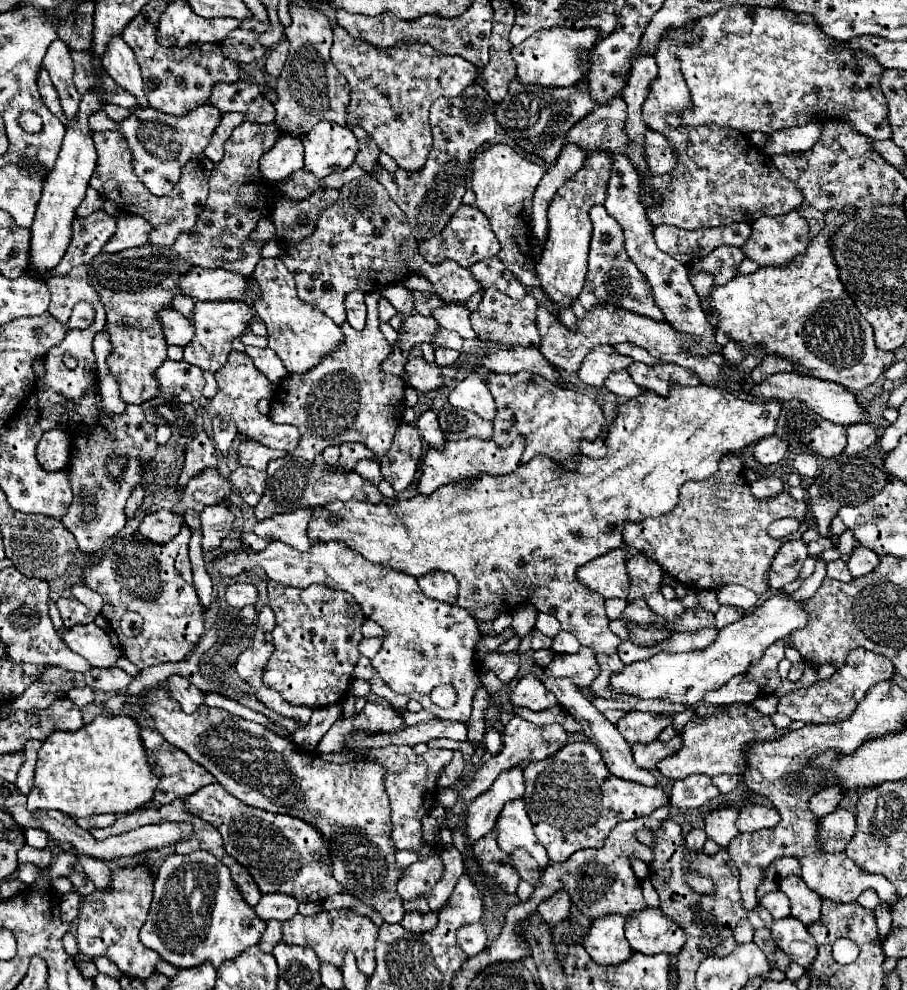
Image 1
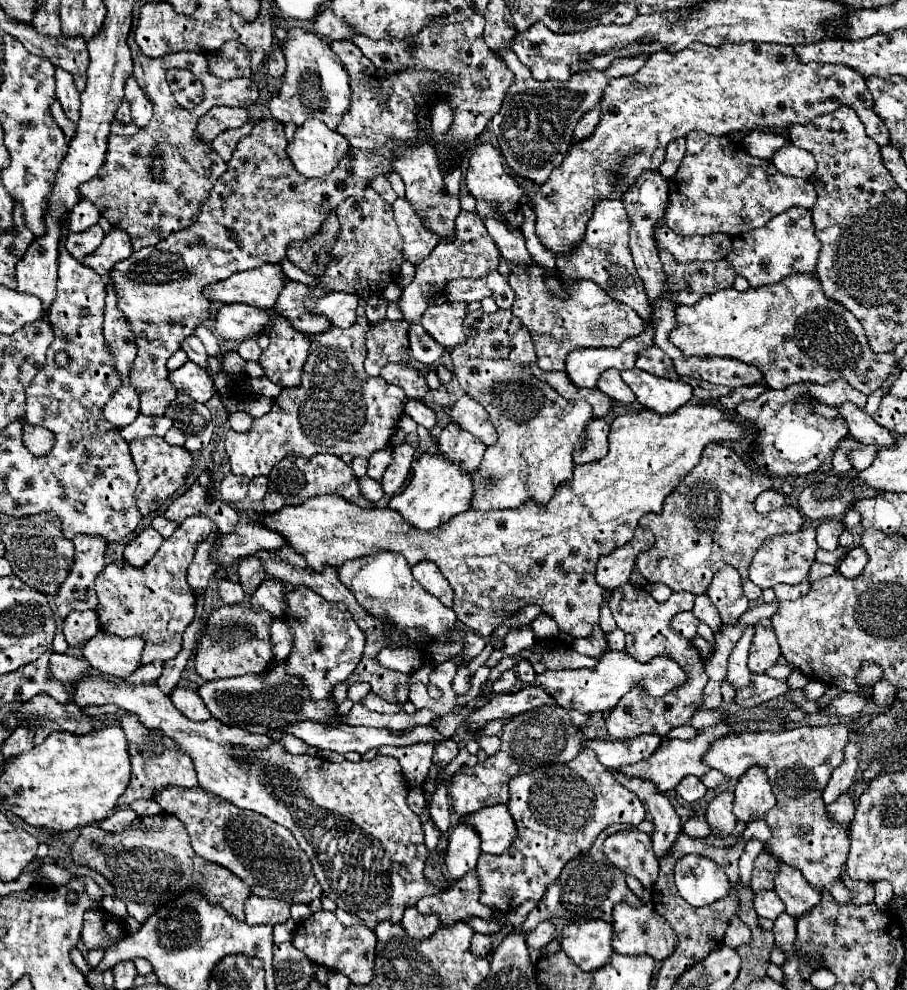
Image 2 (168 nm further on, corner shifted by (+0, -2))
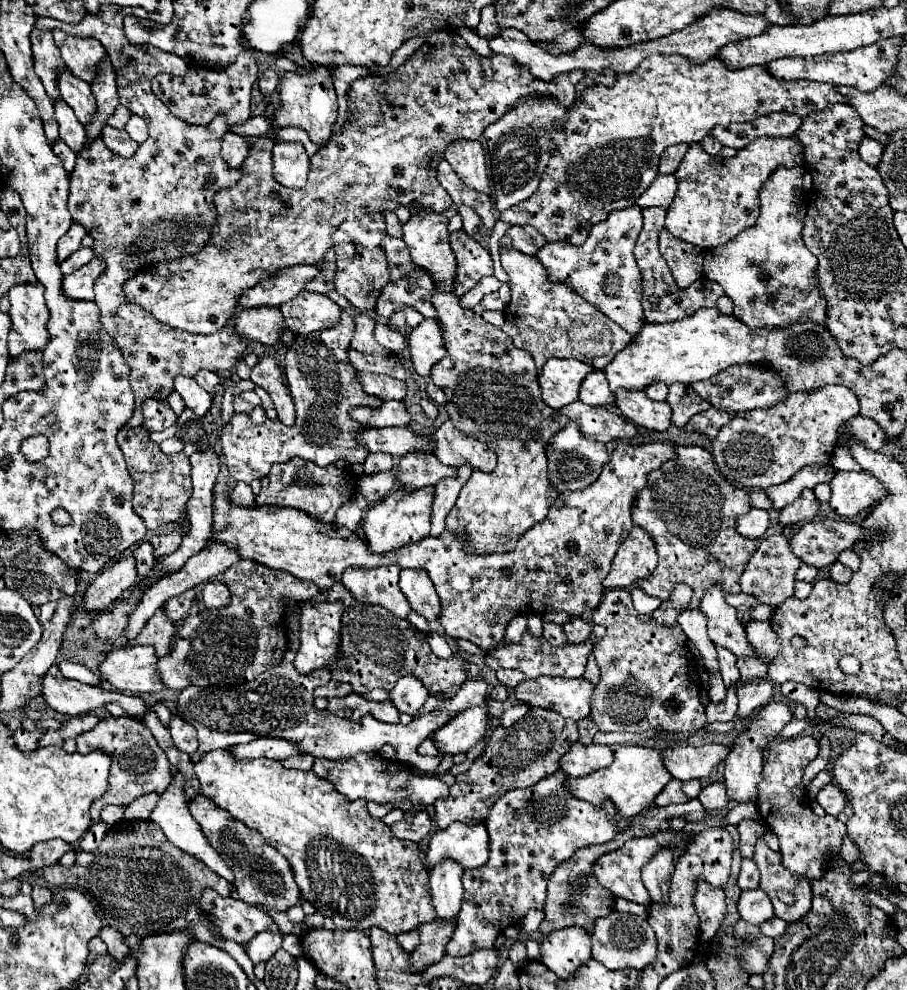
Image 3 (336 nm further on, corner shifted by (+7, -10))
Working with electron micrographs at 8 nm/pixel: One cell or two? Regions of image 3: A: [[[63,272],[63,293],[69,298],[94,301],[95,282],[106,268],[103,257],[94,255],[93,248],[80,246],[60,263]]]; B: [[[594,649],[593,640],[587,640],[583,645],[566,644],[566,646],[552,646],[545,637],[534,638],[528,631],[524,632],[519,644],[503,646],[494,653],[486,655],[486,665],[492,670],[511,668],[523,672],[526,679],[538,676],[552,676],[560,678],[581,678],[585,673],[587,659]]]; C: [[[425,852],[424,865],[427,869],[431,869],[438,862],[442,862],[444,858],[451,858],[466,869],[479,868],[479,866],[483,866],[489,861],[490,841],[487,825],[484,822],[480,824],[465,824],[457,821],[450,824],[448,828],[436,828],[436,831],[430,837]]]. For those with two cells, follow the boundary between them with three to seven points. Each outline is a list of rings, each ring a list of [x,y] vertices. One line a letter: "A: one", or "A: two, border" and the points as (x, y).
A: two, border (94, 256), (83, 265), (64, 275)
B: one
C: one

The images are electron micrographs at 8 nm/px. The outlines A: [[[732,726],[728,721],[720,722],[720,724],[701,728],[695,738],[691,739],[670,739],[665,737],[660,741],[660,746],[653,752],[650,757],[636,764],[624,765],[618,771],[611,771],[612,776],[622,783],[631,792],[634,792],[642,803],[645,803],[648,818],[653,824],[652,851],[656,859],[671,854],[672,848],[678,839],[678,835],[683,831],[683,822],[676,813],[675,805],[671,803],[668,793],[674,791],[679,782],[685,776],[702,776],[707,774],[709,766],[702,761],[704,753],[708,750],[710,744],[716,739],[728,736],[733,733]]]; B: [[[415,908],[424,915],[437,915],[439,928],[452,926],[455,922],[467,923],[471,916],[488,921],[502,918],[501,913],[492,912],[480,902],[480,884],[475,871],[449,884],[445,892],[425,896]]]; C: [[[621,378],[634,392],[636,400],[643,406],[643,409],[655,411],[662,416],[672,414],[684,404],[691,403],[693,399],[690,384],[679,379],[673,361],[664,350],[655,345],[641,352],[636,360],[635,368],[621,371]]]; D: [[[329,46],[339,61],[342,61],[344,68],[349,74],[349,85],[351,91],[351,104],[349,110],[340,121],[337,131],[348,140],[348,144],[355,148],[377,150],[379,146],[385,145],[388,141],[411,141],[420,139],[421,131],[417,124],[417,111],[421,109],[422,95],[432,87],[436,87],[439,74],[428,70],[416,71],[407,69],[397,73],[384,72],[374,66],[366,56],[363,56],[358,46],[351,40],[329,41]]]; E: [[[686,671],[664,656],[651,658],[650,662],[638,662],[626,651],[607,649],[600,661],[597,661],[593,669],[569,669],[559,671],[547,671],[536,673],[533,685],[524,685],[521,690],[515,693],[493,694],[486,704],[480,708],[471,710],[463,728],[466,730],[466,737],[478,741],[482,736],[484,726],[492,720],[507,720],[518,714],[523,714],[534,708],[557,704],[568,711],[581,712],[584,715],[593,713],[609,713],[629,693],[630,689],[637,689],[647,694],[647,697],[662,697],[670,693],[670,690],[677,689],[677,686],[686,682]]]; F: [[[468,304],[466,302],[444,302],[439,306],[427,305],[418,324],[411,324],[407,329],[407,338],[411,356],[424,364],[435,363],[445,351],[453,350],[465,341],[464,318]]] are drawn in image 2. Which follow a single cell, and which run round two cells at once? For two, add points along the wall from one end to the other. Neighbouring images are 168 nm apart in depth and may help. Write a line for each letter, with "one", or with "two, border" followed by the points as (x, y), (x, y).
A: two, border (616, 771), (623, 773), (627, 777), (647, 779), (659, 790), (667, 794)
B: one
C: two, border (635, 367), (648, 371), (657, 377), (678, 379)
D: one
E: two, border (533, 685), (535, 684), (542, 688), (555, 702)
F: two, border (419, 322), (422, 328), (445, 350)

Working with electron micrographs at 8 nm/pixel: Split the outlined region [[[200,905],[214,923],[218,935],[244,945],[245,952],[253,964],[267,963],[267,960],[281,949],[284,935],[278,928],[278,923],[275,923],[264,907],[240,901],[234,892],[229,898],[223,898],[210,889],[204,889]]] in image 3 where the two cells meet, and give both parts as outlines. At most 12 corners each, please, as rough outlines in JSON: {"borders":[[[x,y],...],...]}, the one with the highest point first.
{"borders":[[[204,889],[200,905],[218,935],[242,945],[280,931],[264,907]],[[282,931],[259,932],[244,943],[253,964],[281,949]]]}

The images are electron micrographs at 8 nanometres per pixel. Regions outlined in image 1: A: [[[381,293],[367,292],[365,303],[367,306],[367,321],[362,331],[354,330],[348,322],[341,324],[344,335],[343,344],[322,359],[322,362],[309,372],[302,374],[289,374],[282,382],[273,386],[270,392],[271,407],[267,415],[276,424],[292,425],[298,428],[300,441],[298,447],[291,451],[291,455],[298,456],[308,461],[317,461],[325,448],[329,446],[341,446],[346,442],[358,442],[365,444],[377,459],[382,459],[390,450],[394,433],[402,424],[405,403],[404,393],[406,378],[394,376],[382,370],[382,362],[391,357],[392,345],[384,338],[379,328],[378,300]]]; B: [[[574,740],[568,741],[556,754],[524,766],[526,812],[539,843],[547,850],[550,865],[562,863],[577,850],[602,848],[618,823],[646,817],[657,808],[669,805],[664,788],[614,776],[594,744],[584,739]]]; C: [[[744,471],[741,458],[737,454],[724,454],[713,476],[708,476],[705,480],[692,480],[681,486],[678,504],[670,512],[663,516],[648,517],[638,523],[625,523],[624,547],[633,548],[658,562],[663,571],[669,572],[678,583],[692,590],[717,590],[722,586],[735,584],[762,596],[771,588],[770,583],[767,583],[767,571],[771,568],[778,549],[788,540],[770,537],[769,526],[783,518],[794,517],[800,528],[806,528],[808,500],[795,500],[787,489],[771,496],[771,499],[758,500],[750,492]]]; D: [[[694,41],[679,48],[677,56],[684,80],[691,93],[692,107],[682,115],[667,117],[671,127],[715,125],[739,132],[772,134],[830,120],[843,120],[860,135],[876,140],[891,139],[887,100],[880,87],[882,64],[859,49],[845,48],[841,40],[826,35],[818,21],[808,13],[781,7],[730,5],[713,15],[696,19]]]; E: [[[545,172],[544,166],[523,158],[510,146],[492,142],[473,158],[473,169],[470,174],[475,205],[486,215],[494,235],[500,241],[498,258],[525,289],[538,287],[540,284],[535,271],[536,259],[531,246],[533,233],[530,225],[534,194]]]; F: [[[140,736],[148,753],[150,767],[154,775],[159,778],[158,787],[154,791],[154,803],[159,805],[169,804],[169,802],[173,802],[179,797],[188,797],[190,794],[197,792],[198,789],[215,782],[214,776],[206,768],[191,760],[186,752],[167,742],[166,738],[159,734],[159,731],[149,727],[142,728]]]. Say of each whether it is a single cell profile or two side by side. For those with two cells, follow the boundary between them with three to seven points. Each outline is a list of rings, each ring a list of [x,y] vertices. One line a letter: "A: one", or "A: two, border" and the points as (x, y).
A: one
B: one
C: one
D: one
E: one
F: one

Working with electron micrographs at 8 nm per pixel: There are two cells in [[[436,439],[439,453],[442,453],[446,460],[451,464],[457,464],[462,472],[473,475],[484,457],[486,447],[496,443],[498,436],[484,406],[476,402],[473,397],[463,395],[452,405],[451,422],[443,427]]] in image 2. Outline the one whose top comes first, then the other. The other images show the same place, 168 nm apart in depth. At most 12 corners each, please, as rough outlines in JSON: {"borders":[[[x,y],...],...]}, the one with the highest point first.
{"borders":[[[463,395],[451,422],[489,447],[498,436],[489,414]],[[453,422],[436,439],[439,453],[475,474],[487,447]]]}

